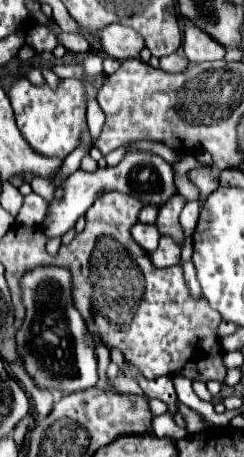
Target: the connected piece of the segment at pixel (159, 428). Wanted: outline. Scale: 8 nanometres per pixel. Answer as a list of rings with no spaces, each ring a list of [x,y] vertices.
[[[169,412],[160,415],[160,420],[152,420],[152,428],[155,436],[159,438],[168,437],[176,441],[188,435],[185,428],[177,426]]]

